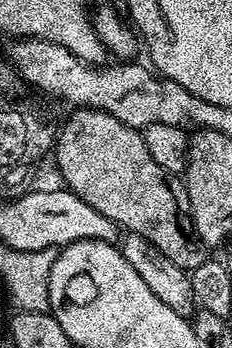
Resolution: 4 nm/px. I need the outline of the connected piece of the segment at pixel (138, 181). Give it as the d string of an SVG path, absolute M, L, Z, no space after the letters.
M97 108L69 112L72 113L64 129L59 129L54 140L56 168L64 179L63 187L110 218L125 233L145 236L174 266L191 270L209 259L209 249L200 241L192 221L183 179L175 172L162 170L150 158L143 135Z

